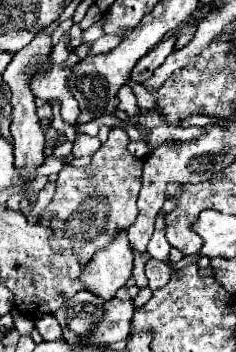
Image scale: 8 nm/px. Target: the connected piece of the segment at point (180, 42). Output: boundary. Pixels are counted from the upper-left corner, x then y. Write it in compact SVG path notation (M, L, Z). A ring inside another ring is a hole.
M185 23L185 25L181 27L181 31L179 31L180 36L175 45L176 50L185 47L185 45L187 45L187 43L193 38L195 32L196 32L195 25L187 25L187 23Z

